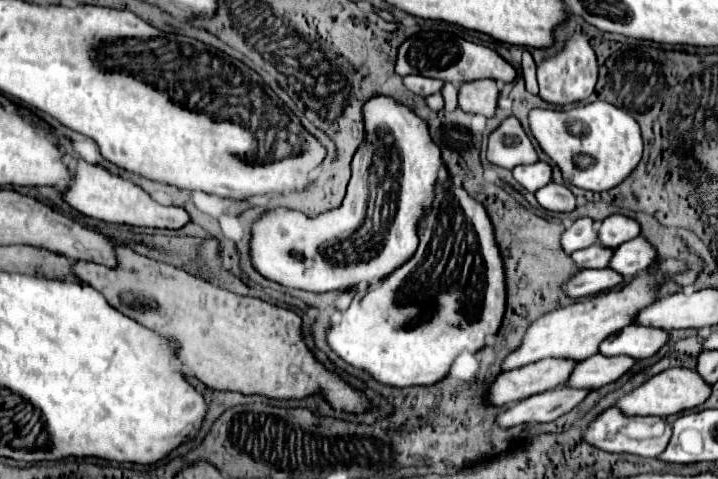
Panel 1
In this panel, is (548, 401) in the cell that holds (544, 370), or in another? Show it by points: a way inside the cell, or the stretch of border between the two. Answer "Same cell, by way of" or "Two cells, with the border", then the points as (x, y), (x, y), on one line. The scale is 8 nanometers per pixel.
Two cells, with the border (501, 407), (525, 400), (531, 395), (564, 386)

